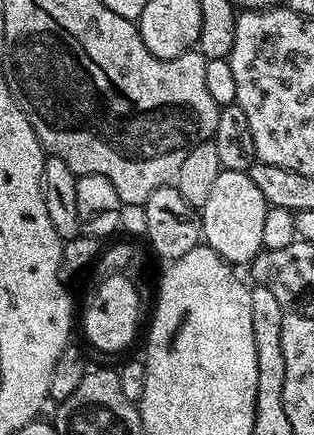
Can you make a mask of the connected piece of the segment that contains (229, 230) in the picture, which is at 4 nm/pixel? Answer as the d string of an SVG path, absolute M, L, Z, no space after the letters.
M222 169L219 179L215 179L211 192L207 194L207 203L203 203L199 210L204 244L215 250L230 265L248 266L262 252L264 219L270 208L259 192L259 187L251 183L248 172Z

